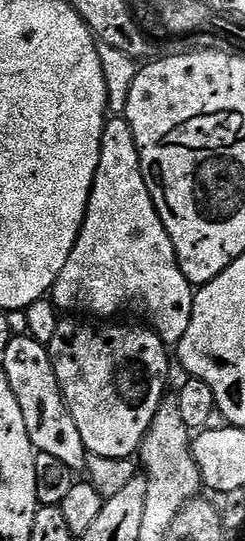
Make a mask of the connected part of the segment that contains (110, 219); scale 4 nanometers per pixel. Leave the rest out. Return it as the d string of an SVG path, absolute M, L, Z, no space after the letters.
M110 117L106 120L106 128L102 134L102 148L100 149L100 165L96 165L96 177L92 185L90 200L86 206L86 219L82 223L82 228L78 234L76 245L64 261L64 269L60 269L58 280L52 288L52 302L54 306L62 313L74 313L79 307L82 311L87 311L90 315L110 315L106 317L118 317L121 311L135 311L139 315L141 322L155 331L168 345L176 345L184 337L184 332L188 329L188 321L192 321L192 305L196 291L192 284L184 277L184 273L178 264L176 249L168 237L168 229L164 229L164 221L160 221L160 213L148 193L148 185L144 185L144 173L140 169L140 153L136 149L136 137L132 137L132 129L128 125L125 117Z

